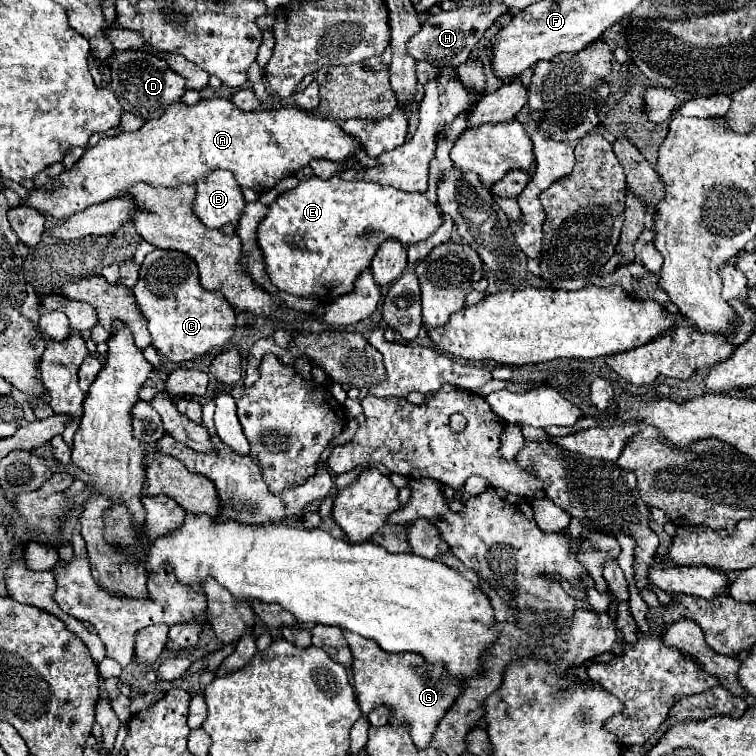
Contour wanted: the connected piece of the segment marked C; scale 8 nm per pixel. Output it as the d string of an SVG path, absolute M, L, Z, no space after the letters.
M155 248L147 254L133 294L147 320L153 348L171 362L197 360L207 352L227 346L235 334L235 310L221 294L207 292L201 286L197 264L183 252Z

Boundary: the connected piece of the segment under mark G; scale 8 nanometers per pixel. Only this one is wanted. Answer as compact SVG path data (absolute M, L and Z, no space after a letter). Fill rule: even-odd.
M353 632L343 634L349 638L349 648L353 652L353 680L361 712L369 714L385 706L391 712L389 726L409 728L413 744L417 744L417 748L427 748L441 716L453 706L453 698L461 694L461 684L465 680L449 674L441 662L427 662L421 654L387 654L373 640L365 640Z

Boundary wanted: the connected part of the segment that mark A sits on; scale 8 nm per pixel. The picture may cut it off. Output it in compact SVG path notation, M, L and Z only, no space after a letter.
M213 98L213 100L199 100L195 106L187 106L183 102L177 102L167 108L167 112L155 120L145 122L135 132L119 132L117 136L101 138L99 144L85 148L83 156L75 162L73 168L63 170L61 176L55 176L45 186L35 186L21 204L27 204L41 214L49 214L55 220L69 218L75 212L81 212L93 204L107 202L109 198L119 198L129 194L129 188L133 184L145 182L149 186L165 186L165 188L177 188L181 184L195 186L197 180L203 180L209 176L209 172L217 168L231 170L243 188L251 188L257 194L263 190L273 188L273 184L281 182L285 176L293 176L297 170L305 168L313 158L325 158L339 164L345 164L349 156L357 156L361 164L367 168L375 166L375 158L367 158L359 142L331 122L329 118L309 114L301 108L267 108L267 110L255 110L255 112L241 112L237 110L231 100L225 98Z

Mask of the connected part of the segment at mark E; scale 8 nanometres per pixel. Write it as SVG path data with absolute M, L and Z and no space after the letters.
M313 176L299 182L297 188L285 192L269 206L269 212L261 220L257 230L257 242L263 250L269 278L279 290L297 296L317 294L323 304L329 304L337 296L353 290L355 278L371 264L381 242L385 242L387 238L397 238L405 246L409 246L431 236L439 228L439 224L441 210L423 194L411 194L375 182L347 182L339 176L333 176L329 180Z

